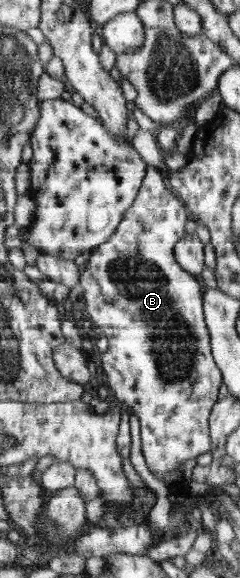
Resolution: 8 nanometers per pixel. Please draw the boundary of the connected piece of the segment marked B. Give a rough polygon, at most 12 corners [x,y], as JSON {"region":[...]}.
{"region":[[151,162],[80,285],[154,478],[221,387],[185,207]]}

